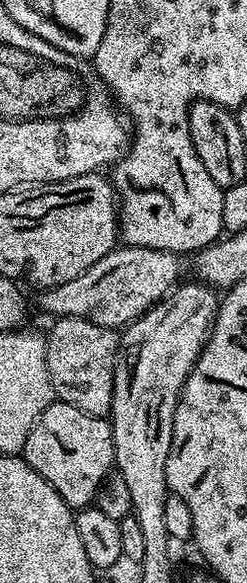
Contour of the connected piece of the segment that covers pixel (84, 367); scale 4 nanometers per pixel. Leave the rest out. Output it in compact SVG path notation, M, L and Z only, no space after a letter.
M61 316L46 335L49 381L59 402L75 405L89 415L105 416L114 400L115 368L120 339L113 328L94 325L82 318Z

